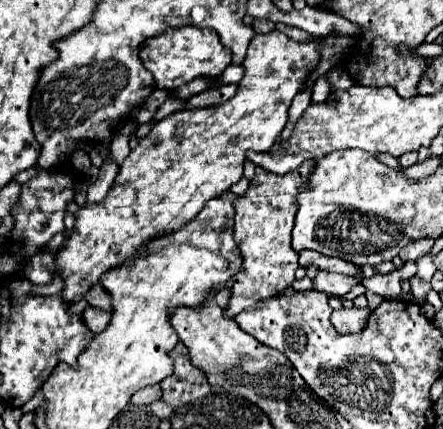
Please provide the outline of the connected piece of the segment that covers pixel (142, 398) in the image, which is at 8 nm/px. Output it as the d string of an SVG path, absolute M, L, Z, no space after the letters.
M153 384L153 386L147 386L147 388L139 390L139 392L135 392L135 394L133 394L133 398L131 398L131 402L133 402L133 404L137 404L137 406L148 405L151 404L151 402L155 402L155 400L161 399L161 395L160 385Z

